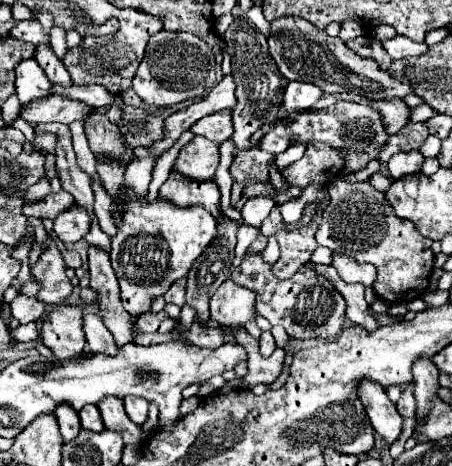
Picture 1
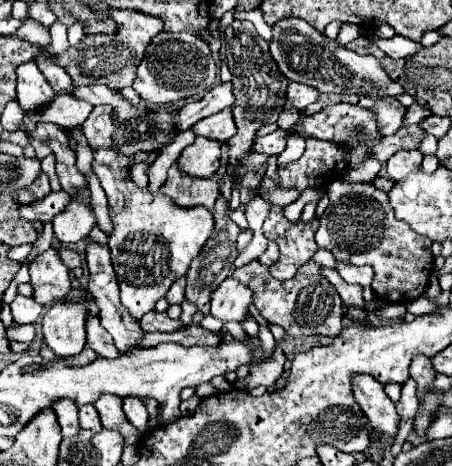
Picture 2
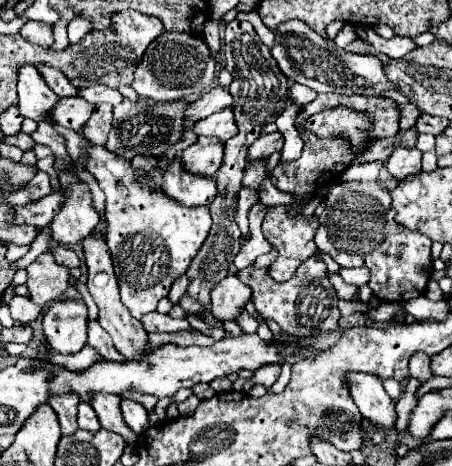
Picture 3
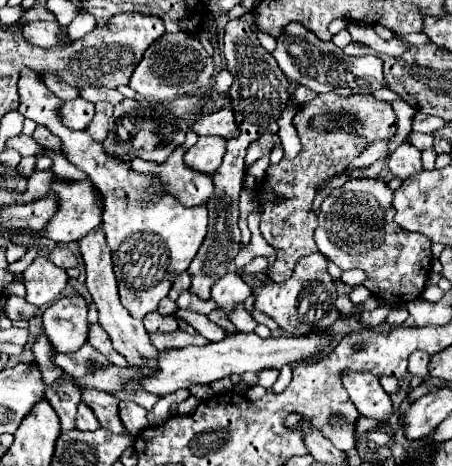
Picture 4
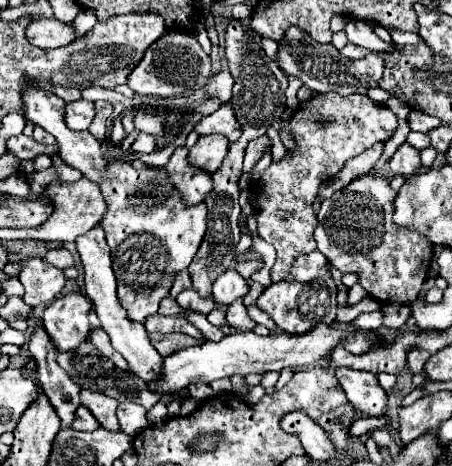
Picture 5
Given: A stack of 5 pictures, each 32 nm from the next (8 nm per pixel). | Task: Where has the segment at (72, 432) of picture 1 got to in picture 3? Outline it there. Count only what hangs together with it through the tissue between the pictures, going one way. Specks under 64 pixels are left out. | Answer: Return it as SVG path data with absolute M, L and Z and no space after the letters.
M70 392L70 394L58 394L58 396L52 396L48 400L48 404L54 408L54 412L58 414L58 420L60 420L60 426L62 426L62 434L72 434L76 432L76 406L78 406L80 398Z

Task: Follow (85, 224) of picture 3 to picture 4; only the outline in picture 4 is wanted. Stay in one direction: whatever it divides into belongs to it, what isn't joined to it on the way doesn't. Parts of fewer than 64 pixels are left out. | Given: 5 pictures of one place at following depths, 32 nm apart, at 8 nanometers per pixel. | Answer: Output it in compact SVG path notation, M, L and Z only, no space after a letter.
M54 180L50 184L50 192L56 192L58 210L40 232L32 230L34 238L48 238L48 240L54 240L56 244L68 244L68 242L80 240L82 236L86 236L86 232L90 232L90 230L100 226L104 210L100 206L100 202L96 200L96 188L94 188L94 184L90 180L80 180L80 182Z

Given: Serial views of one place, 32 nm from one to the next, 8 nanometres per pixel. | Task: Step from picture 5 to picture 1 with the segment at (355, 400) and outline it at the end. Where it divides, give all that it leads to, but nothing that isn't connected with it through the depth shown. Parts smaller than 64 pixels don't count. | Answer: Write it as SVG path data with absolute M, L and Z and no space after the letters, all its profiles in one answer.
M364 378L358 380L358 398L364 404L364 410L370 418L372 428L380 434L380 438L392 444L402 430L402 416L398 414L396 406L386 396L386 390L380 388L378 382Z

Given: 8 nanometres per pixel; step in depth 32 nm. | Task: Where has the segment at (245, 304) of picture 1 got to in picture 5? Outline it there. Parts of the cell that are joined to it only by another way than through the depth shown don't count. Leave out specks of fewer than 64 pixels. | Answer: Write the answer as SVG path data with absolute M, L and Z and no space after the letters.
M226 270L220 274L212 286L212 298L216 304L232 304L236 298L244 298L248 294L248 282L236 272Z

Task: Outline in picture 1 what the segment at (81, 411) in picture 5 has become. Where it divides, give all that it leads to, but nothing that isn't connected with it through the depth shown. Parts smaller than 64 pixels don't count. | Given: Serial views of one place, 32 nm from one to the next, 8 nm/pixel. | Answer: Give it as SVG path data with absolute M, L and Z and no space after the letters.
M94 404L84 406L82 412L78 412L78 416L80 416L80 424L82 424L82 428L92 430L92 432L100 432L100 430L104 430L104 424L102 424L102 420L100 420L100 412L98 412L98 408L96 408Z

